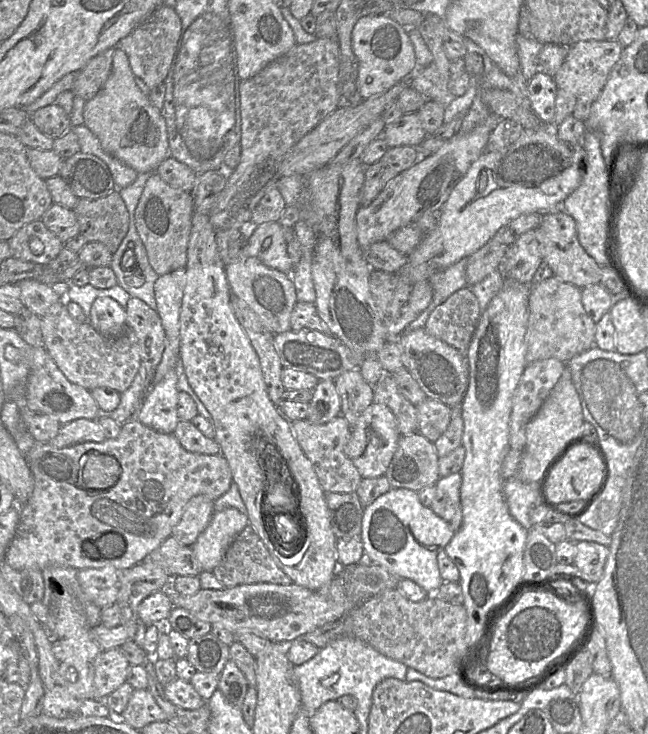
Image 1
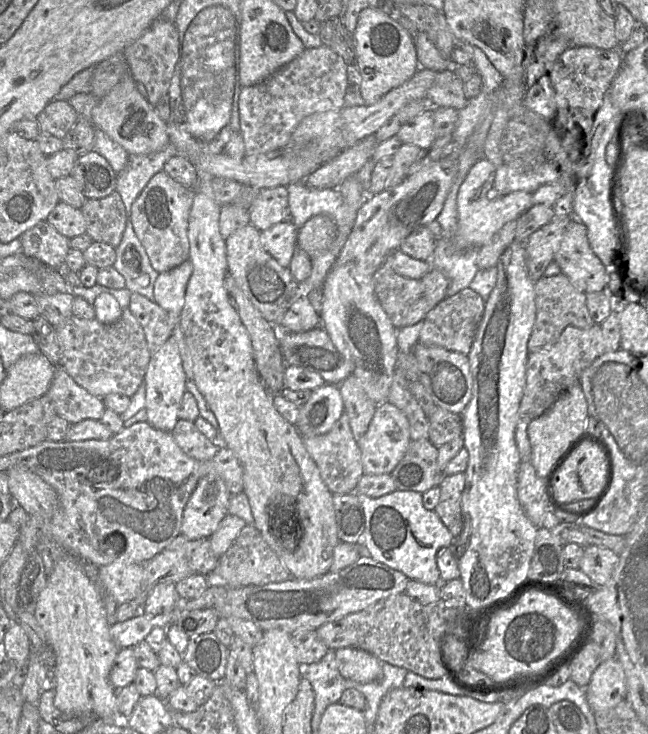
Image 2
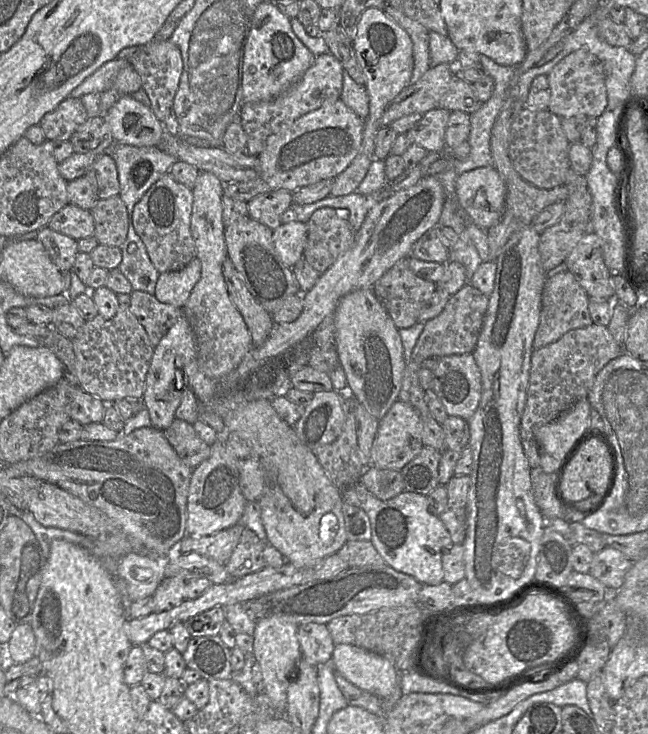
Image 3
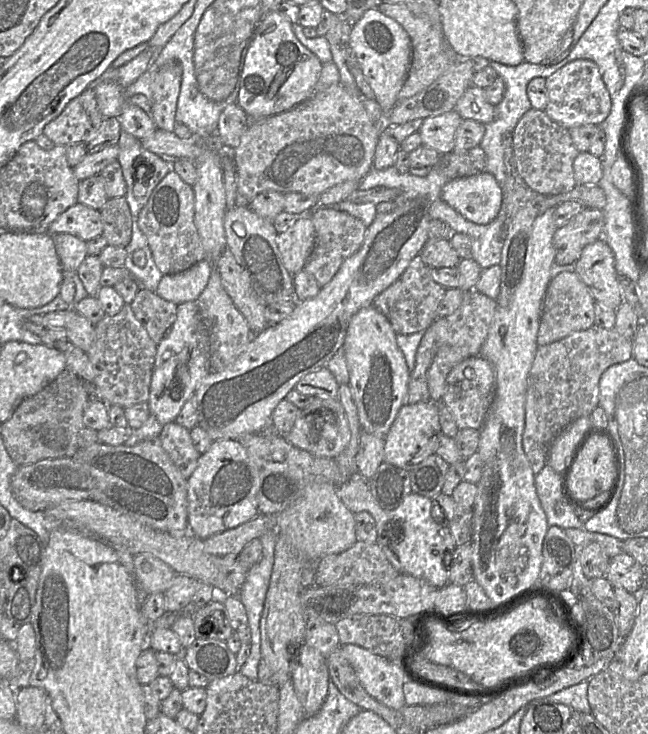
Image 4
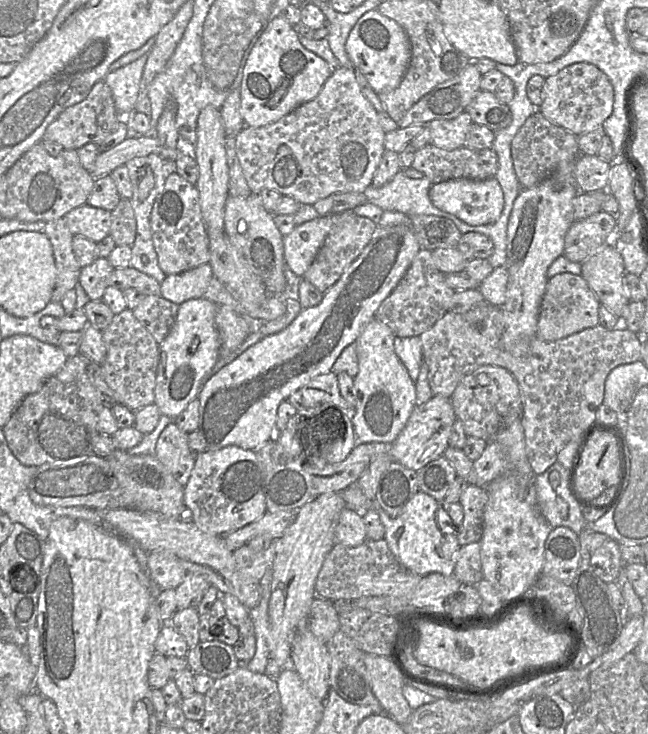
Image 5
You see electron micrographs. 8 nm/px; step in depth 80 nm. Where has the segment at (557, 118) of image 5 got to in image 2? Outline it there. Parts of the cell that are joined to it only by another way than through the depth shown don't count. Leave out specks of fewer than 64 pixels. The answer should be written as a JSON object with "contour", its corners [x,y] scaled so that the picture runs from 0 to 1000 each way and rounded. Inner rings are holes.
{"contour":[[[880,63],[867,72],[847,99],[860,147],[909,150],[920,154],[931,140],[935,124],[960,87],[961,74],[954,65]]]}

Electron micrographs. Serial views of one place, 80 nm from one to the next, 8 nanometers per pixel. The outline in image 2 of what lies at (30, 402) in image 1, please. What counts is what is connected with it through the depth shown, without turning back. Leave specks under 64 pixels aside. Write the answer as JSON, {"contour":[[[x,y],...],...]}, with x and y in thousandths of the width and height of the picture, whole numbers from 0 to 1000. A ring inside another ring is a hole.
{"contour":[[[86,499],[69,538],[80,548],[86,564],[106,576],[130,571],[154,572],[164,556],[157,542],[120,525],[94,499]]]}

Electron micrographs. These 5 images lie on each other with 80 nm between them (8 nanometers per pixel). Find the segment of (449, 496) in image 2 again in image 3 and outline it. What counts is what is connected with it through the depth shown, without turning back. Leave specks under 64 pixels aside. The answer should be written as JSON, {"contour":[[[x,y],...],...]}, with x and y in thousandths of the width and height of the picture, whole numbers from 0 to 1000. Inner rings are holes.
{"contour":[[[701,647],[687,661],[691,685],[677,706],[691,722],[699,741],[713,741],[721,721],[721,680],[725,649]]]}

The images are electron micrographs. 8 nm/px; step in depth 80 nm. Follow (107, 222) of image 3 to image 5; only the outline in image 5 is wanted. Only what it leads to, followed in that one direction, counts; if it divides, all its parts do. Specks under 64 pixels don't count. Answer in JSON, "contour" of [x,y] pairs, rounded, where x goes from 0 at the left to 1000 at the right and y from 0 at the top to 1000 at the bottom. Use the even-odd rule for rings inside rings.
{"contour":[[[187,270],[171,292],[170,322],[181,335],[204,335],[210,326],[211,305],[201,272]]]}

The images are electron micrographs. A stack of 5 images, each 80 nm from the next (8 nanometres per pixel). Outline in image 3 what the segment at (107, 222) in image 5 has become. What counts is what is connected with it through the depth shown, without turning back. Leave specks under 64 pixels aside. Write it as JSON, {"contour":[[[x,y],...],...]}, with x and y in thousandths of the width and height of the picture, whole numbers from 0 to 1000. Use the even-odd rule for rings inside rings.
{"contour":[[[108,277],[85,290],[76,300],[73,308],[117,328],[145,322],[147,313],[140,289]]]}

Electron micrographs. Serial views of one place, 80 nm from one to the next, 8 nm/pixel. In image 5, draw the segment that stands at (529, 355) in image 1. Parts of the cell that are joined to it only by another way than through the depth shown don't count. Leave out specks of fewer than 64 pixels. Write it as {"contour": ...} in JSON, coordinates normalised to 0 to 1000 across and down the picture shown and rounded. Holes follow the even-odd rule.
{"contour":[[[864,372],[849,379],[835,410],[829,458],[856,465],[924,443],[926,411],[897,375]]]}

